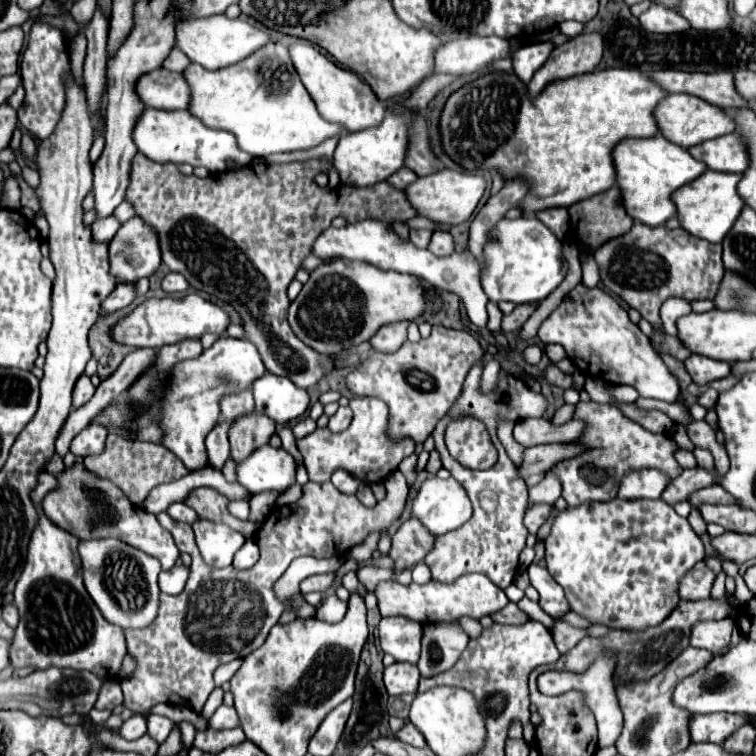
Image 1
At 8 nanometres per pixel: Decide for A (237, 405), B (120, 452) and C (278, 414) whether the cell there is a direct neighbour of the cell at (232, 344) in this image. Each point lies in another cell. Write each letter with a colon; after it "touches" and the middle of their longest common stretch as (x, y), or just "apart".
A: touches (228, 394)
B: touches (176, 455)
C: touches (256, 379)

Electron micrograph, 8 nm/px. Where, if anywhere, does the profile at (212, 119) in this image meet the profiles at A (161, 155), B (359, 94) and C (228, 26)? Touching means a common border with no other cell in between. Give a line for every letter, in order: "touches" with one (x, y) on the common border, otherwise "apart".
A: touches (217, 129)
B: touches (309, 93)
C: touches (231, 64)

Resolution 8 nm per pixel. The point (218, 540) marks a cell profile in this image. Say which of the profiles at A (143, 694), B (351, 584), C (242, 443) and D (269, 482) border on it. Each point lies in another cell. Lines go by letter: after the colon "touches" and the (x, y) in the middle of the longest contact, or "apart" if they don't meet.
A: touches (203, 557)
B: apart
C: apart
D: apart

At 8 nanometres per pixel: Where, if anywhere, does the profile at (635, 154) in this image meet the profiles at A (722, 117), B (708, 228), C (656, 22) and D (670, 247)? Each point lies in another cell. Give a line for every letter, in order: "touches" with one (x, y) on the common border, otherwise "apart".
A: touches (672, 141)
B: touches (681, 187)
C: apart
D: touches (649, 225)

